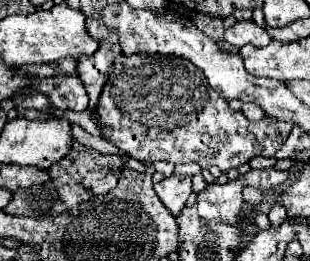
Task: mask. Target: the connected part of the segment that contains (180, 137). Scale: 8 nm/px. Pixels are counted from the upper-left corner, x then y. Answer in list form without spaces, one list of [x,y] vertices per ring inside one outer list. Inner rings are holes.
[[[118,56],[114,62],[114,72],[110,74],[100,102],[98,120],[104,124],[102,134],[130,158],[142,162],[166,160],[172,164],[198,162],[204,170],[218,166],[222,172],[246,164],[254,156],[272,156],[288,138],[292,124],[286,120],[276,120],[264,116],[258,122],[250,122],[242,112],[234,112],[228,100],[216,90],[210,90],[202,72],[188,60],[182,58],[150,58],[150,56]]]

